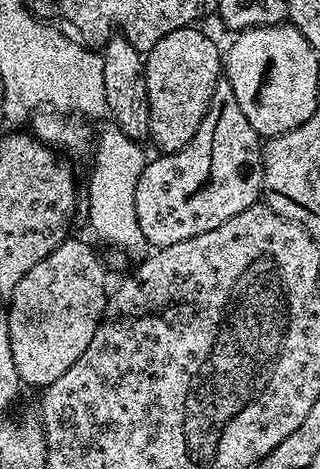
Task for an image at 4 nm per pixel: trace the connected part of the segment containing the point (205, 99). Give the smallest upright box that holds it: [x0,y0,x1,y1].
[143,25,225,153]

